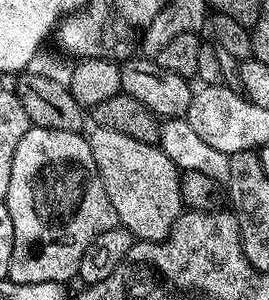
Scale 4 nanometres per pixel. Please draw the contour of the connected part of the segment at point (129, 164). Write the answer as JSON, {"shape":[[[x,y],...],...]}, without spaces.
{"shape":[[[93,124],[91,128],[86,133],[90,155],[94,155],[102,187],[106,187],[110,203],[114,203],[117,222],[129,229],[133,238],[141,241],[165,240],[182,212],[181,170],[176,168],[159,145],[138,143],[138,139],[130,139],[130,135],[110,131],[101,125]]]}

